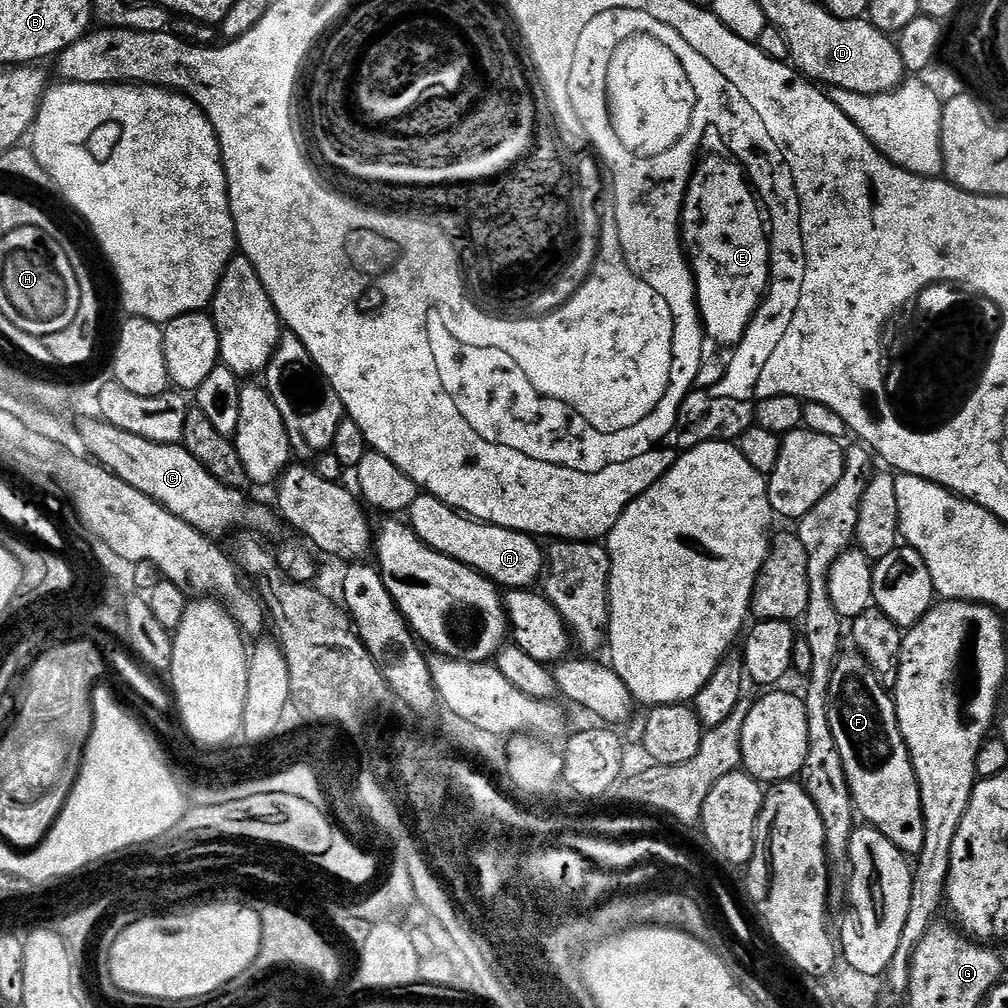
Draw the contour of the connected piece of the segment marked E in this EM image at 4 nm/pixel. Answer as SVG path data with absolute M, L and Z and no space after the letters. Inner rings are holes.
M709 160L708 164L705 164L700 170L700 174L696 176L696 180L688 183L688 189L684 195L684 208L680 212L680 239L684 245L688 265L692 267L692 276L696 279L696 307L700 310L700 322L704 326L705 337L711 343L713 340L716 344L729 344L729 346L739 344L742 337L747 334L748 326L752 323L754 314L765 298L770 279L770 232L766 227L766 216L762 211L761 201L745 173L743 164L732 167L720 160Z

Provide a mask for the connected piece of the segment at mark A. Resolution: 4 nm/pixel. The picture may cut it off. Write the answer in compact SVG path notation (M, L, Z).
M417 495L406 513L410 527L417 538L443 556L454 558L460 564L473 568L488 577L493 584L504 590L513 588L531 589L532 584L541 579L546 563L546 552L539 548L537 537L527 532L515 532L497 524L485 524L483 520L473 520L451 508L436 496Z

